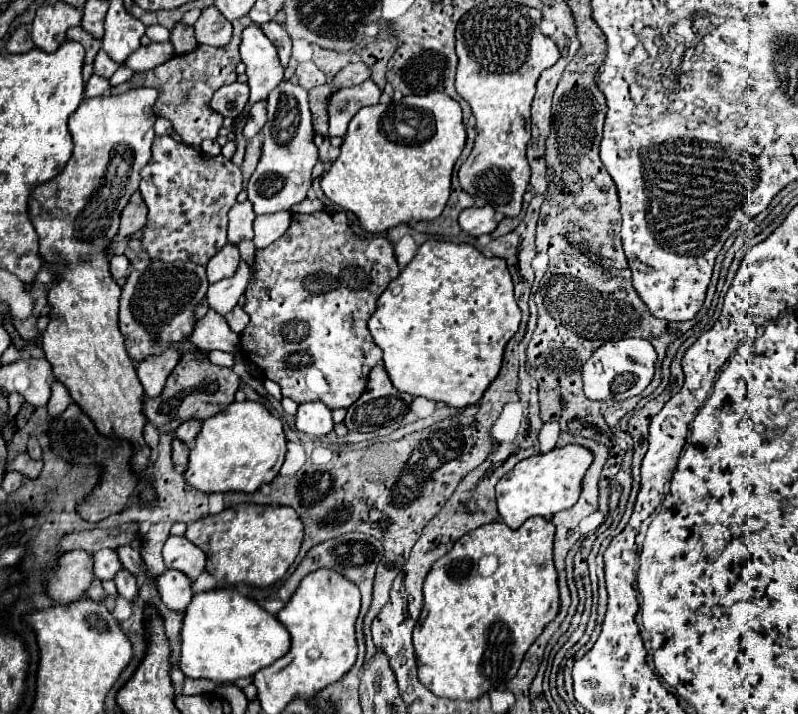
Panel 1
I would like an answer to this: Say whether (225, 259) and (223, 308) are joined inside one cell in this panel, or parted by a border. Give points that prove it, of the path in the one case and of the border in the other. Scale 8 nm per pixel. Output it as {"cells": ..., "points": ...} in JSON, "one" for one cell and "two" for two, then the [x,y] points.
{"cells":"two","points":[[210,284],[218,283],[219,281],[221,281],[221,279],[228,279],[229,277],[232,277],[235,274],[236,268],[239,266],[240,258]]}

